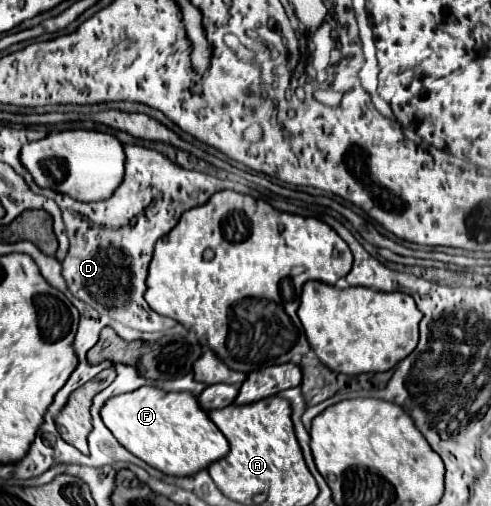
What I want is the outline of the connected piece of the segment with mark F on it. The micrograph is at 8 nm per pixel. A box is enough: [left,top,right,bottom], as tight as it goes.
[102,386,228,476]

